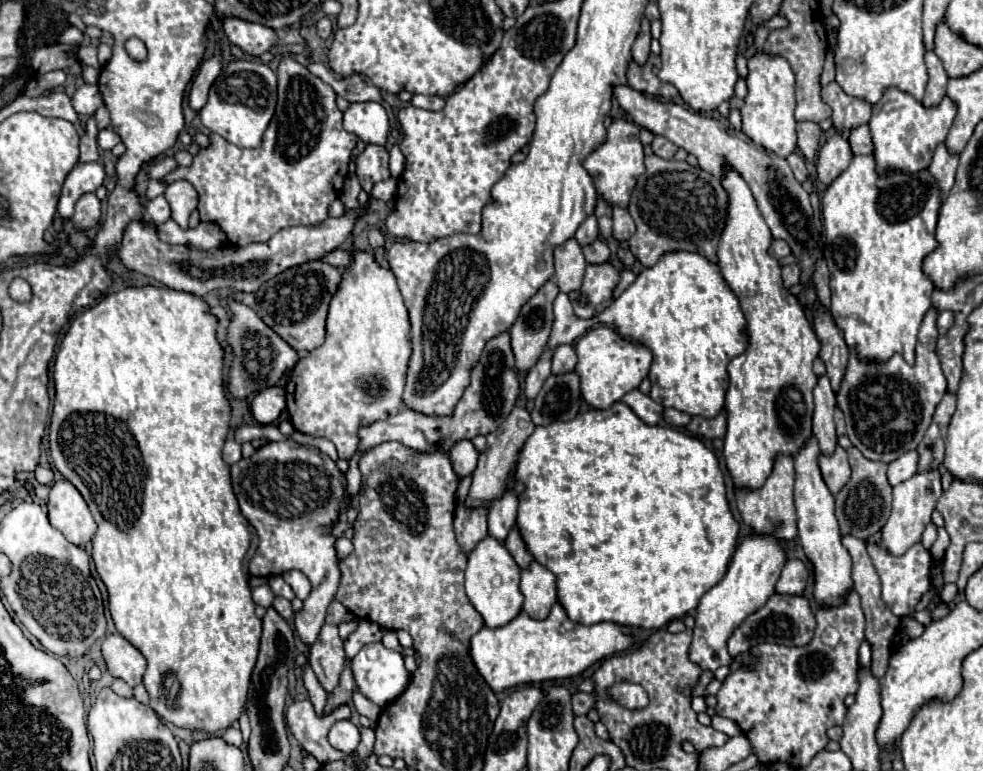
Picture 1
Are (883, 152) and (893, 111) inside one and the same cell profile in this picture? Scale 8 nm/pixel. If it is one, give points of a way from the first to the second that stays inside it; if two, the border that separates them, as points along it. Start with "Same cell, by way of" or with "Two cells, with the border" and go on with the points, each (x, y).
Same cell, by way of (878, 130)

